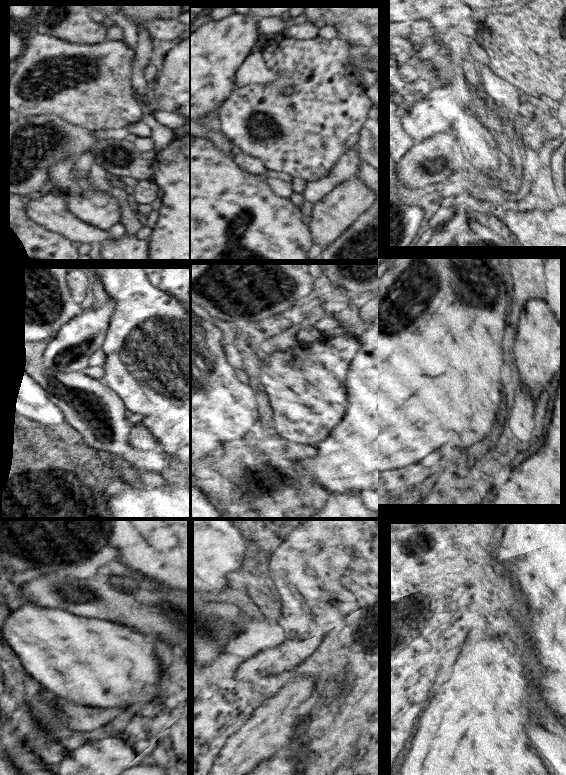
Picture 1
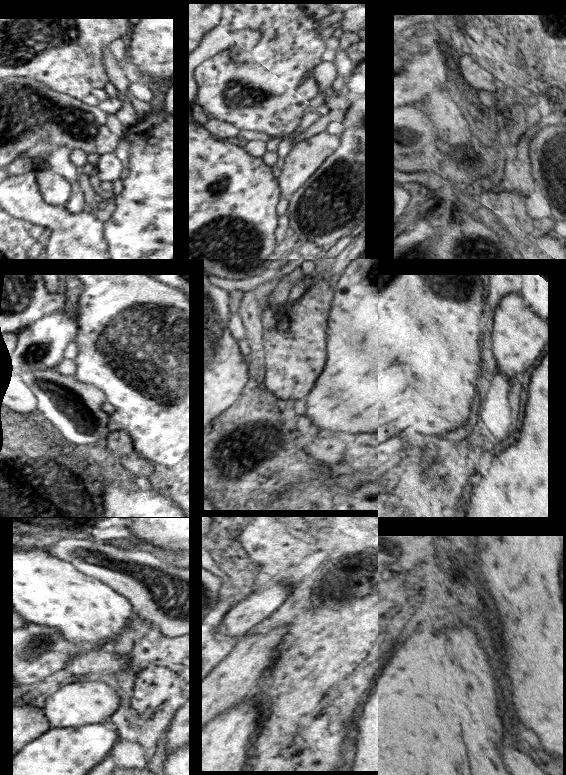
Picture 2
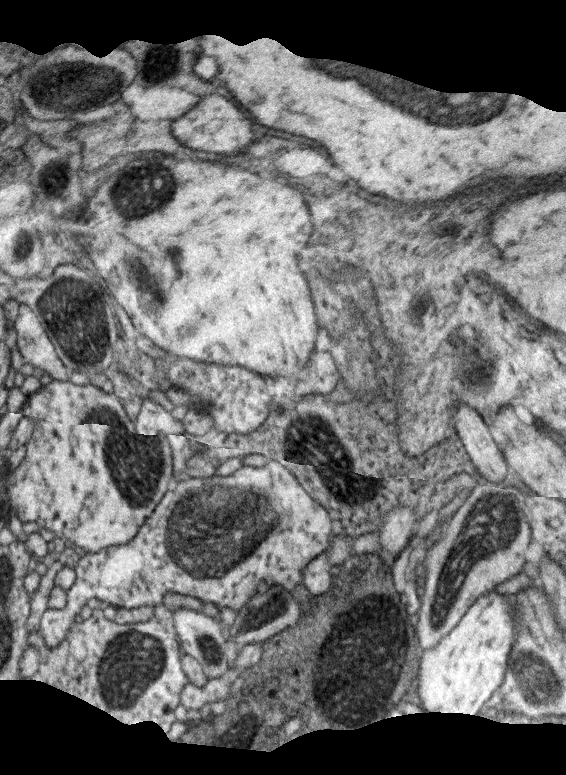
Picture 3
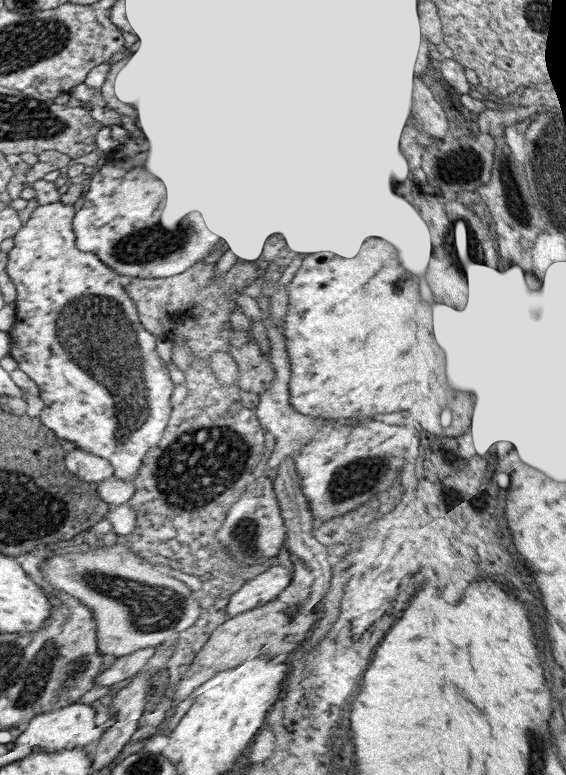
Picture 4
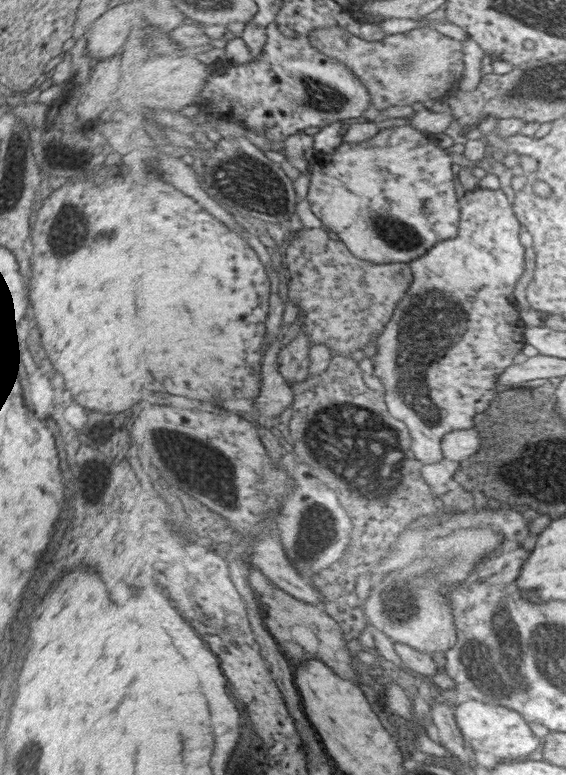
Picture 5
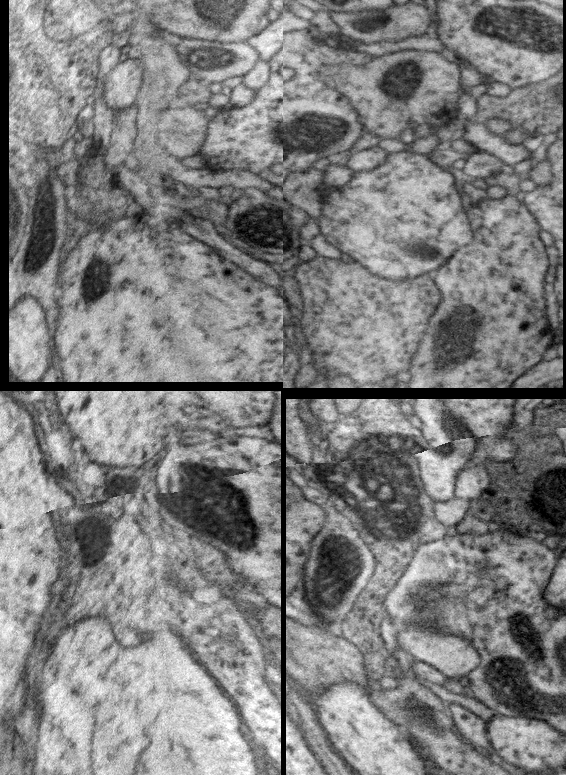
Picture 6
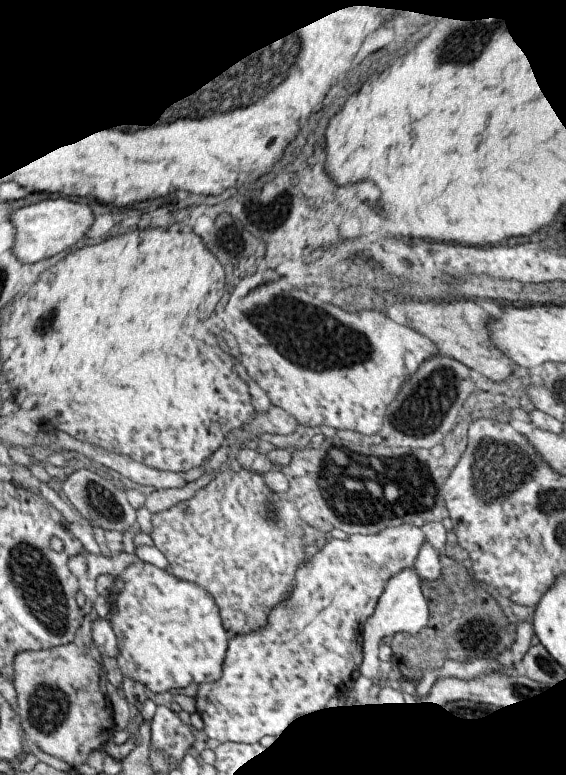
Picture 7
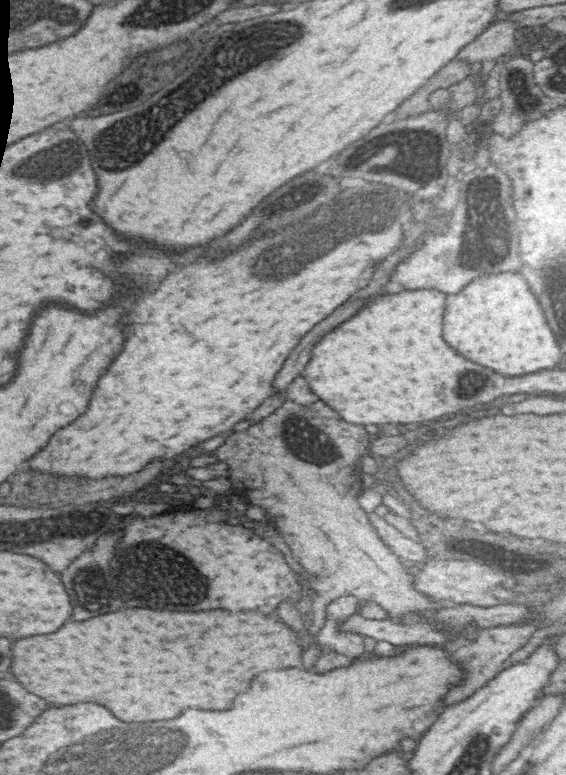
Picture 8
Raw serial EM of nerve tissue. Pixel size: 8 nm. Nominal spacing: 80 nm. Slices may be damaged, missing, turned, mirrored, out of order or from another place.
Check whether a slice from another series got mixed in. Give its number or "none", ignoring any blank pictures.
8

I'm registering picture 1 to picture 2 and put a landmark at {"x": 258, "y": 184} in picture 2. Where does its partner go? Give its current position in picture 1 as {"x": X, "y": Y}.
{"x": 281, "y": 230}

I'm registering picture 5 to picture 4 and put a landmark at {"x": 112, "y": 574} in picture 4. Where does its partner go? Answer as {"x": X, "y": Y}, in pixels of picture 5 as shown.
{"x": 445, "y": 550}

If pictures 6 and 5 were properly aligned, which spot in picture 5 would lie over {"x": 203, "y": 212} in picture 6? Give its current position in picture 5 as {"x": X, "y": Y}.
{"x": 189, "y": 164}

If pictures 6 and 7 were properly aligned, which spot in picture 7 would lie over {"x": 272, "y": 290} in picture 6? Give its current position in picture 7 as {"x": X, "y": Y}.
{"x": 151, "y": 470}

